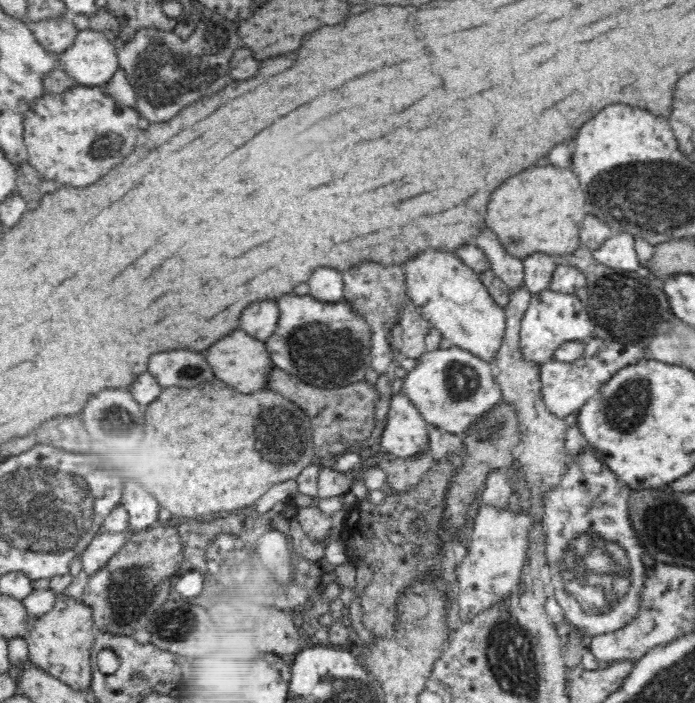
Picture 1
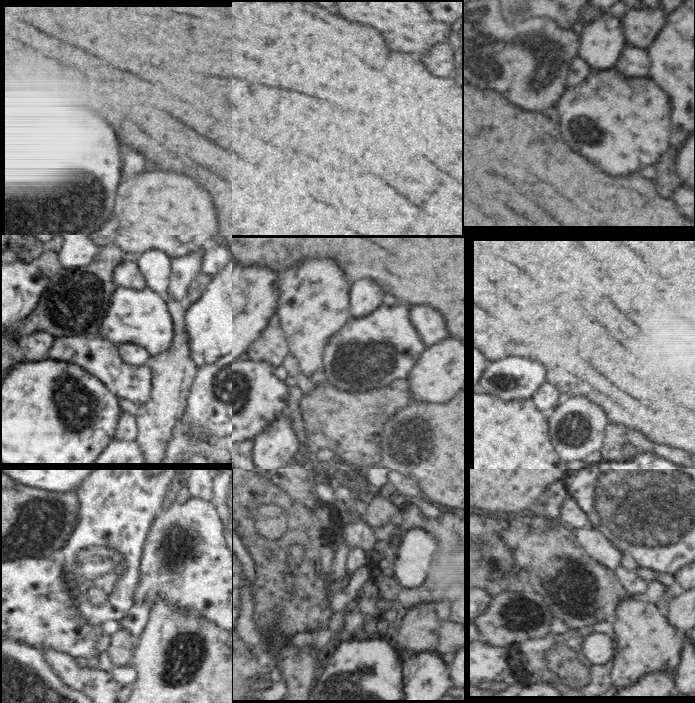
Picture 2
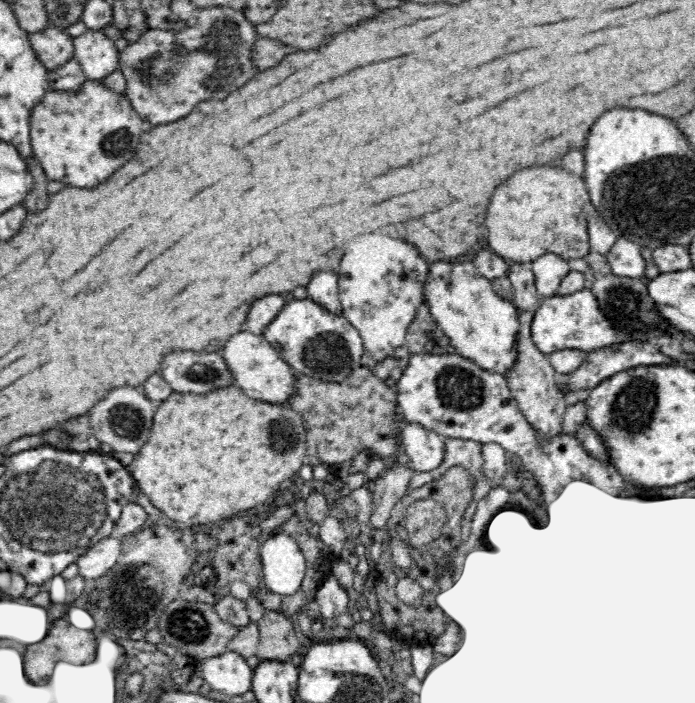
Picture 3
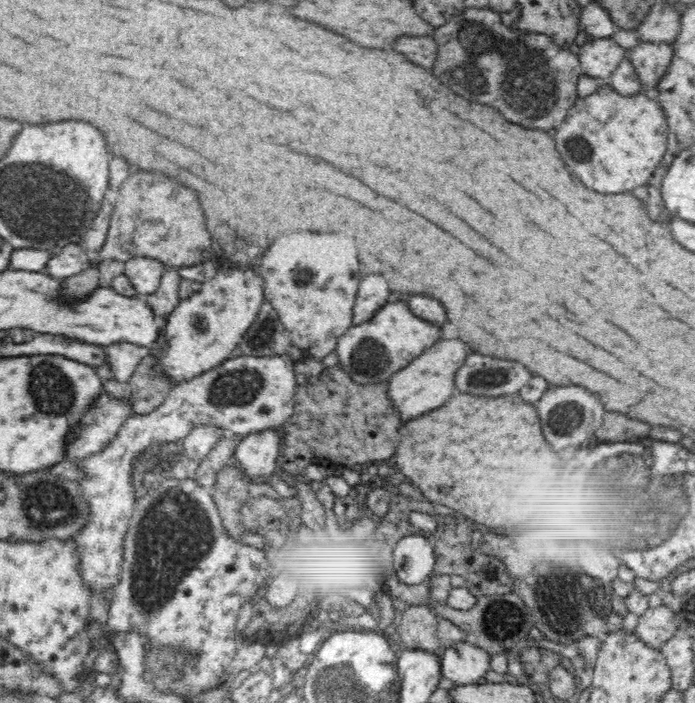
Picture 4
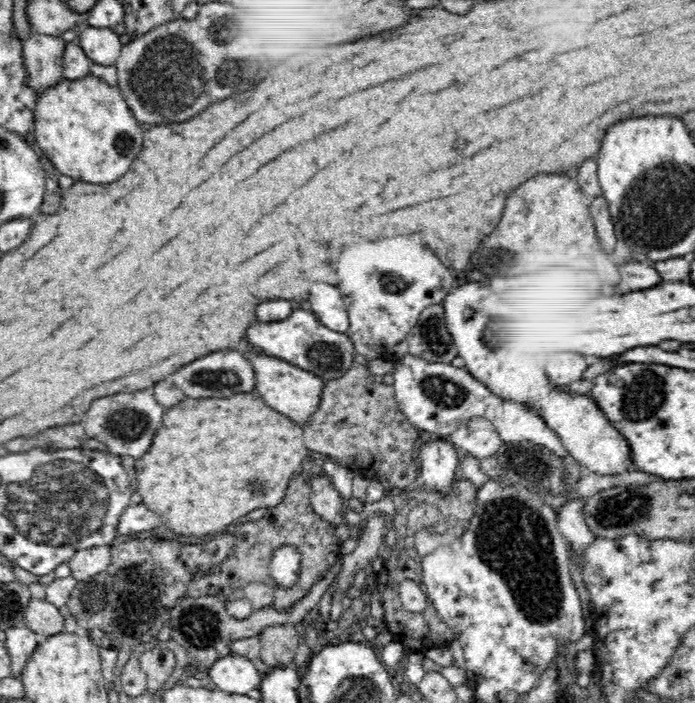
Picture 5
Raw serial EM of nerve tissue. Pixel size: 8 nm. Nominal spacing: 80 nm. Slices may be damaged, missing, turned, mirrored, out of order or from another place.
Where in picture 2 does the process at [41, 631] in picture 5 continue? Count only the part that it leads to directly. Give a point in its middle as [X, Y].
[689, 607]

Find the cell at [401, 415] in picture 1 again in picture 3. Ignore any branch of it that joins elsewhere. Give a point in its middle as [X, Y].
[425, 450]

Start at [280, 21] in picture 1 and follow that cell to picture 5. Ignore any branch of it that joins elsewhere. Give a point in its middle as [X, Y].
[348, 7]

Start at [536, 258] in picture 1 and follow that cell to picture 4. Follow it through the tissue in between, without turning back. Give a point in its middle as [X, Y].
[142, 274]

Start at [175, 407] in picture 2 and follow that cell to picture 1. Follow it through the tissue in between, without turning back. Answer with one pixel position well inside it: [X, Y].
[543, 453]

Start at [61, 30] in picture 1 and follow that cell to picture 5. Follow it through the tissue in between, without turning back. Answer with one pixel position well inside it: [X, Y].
[43, 55]

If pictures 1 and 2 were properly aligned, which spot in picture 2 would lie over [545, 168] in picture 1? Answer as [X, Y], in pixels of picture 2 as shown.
[155, 173]

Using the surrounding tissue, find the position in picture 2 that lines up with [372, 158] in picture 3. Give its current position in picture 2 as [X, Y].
[323, 161]

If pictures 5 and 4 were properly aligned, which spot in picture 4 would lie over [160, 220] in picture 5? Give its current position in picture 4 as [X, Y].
[537, 222]

